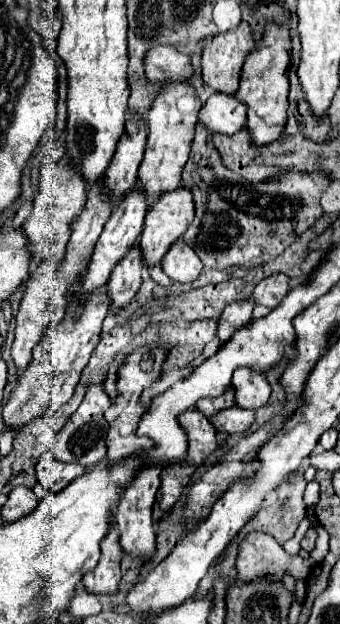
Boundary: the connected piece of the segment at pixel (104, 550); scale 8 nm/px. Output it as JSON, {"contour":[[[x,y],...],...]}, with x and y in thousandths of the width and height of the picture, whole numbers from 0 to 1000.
{"contour":[[[326,849],[303,872],[297,872],[297,894],[268,923],[244,926],[244,939],[268,952],[344,952],[350,946],[350,929],[356,929],[356,904],[362,881],[350,878],[350,862],[344,853]]]}

